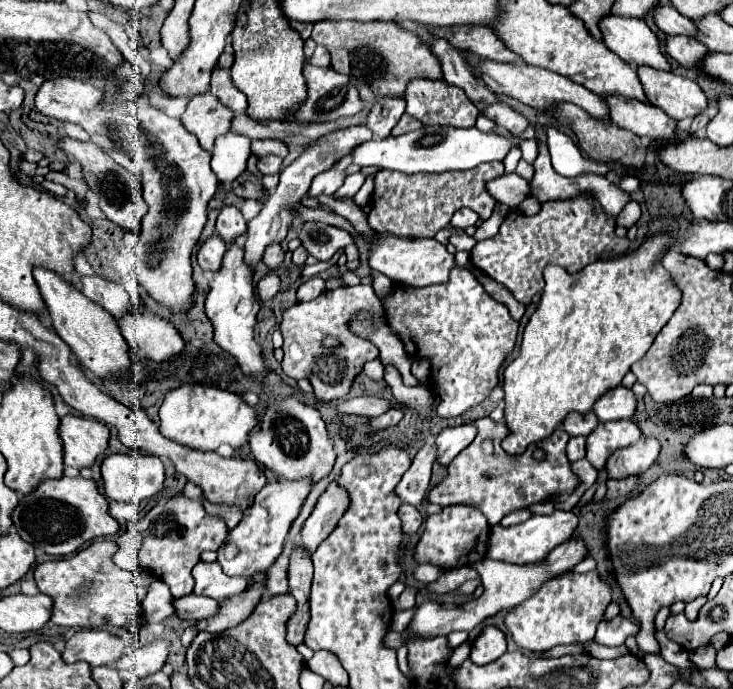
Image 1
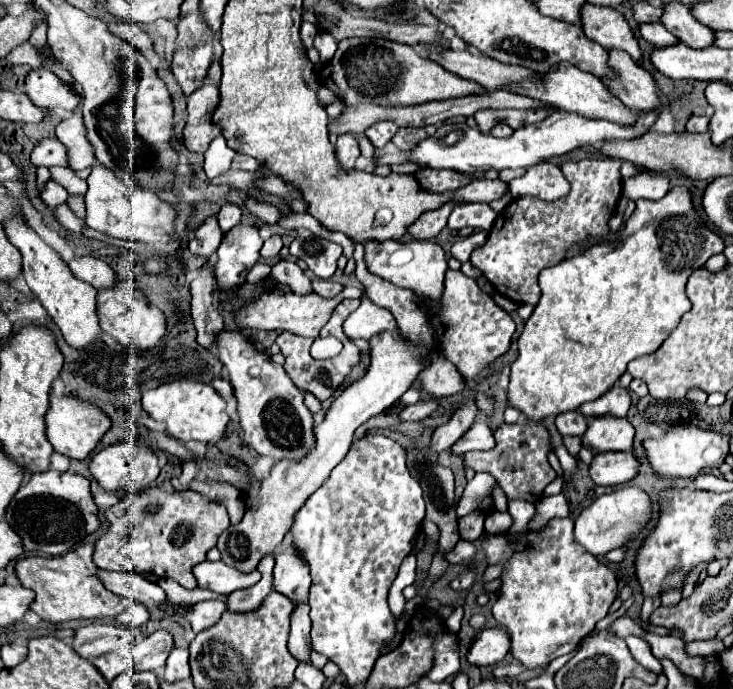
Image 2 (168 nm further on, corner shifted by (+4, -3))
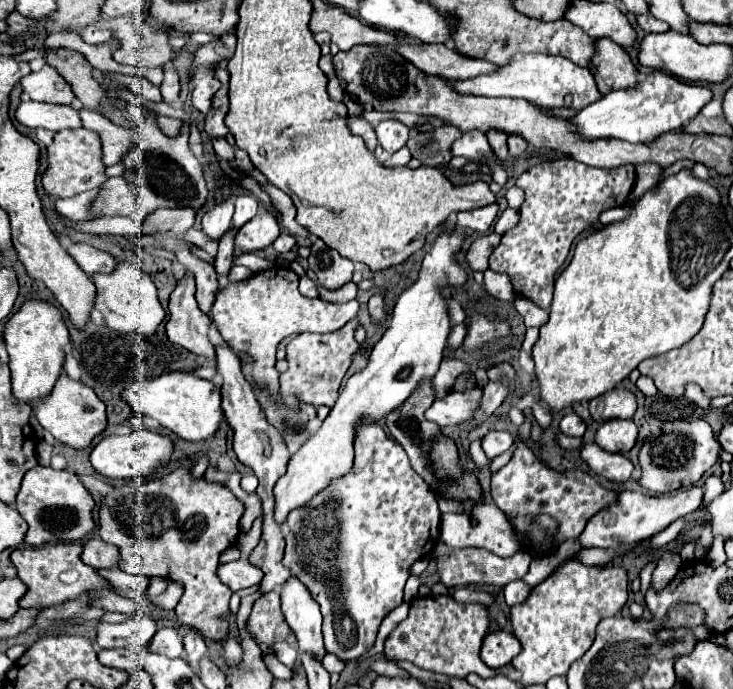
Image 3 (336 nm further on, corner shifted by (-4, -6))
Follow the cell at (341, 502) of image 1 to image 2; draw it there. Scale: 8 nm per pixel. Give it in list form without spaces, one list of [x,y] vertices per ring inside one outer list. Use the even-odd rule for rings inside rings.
[[[291,545],[283,553],[275,555],[275,579],[273,587],[287,599],[291,599],[293,605],[307,603],[309,601],[309,585],[311,575],[307,569],[307,563],[295,553],[295,547]]]

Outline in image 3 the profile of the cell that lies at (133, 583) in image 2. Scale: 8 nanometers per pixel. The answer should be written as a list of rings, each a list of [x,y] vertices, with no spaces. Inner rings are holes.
[[[101,538],[85,542],[81,558],[95,570],[119,568],[119,552],[117,552],[117,548],[115,546],[107,546]]]

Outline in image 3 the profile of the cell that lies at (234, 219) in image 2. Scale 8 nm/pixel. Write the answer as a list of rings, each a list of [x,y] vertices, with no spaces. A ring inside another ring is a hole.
[[[237,196],[233,226],[239,230],[245,222],[249,222],[259,212],[259,200],[253,196]]]

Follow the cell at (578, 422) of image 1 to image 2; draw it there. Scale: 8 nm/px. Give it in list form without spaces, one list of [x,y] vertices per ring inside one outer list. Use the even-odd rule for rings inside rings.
[[[567,411],[555,417],[555,425],[561,435],[583,435],[587,429],[587,419],[579,411]]]

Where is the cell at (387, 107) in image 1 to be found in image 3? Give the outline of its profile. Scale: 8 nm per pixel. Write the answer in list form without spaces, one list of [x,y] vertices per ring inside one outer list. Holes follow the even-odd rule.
[[[383,120],[375,128],[375,134],[377,134],[377,140],[383,146],[383,150],[393,154],[405,146],[405,142],[409,138],[409,128],[405,124],[401,124],[399,120]]]

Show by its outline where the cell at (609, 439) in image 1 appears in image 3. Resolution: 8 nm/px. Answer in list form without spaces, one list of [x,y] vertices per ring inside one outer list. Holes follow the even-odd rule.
[[[633,420],[603,422],[595,434],[595,442],[607,452],[627,454],[637,442],[637,426],[633,424]]]

